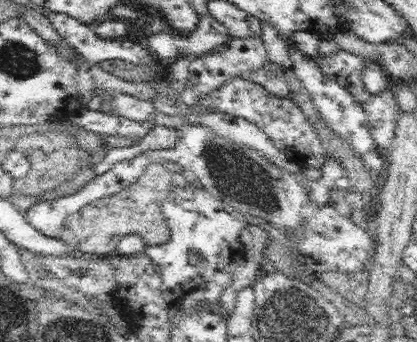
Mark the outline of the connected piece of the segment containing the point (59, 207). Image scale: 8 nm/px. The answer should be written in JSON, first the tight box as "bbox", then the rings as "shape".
{"bbox":[27,194,73,237],"shape":[[[60,194],[59,199],[43,201],[27,211],[27,221],[43,235],[60,237],[65,219],[73,213],[73,195]]]}

